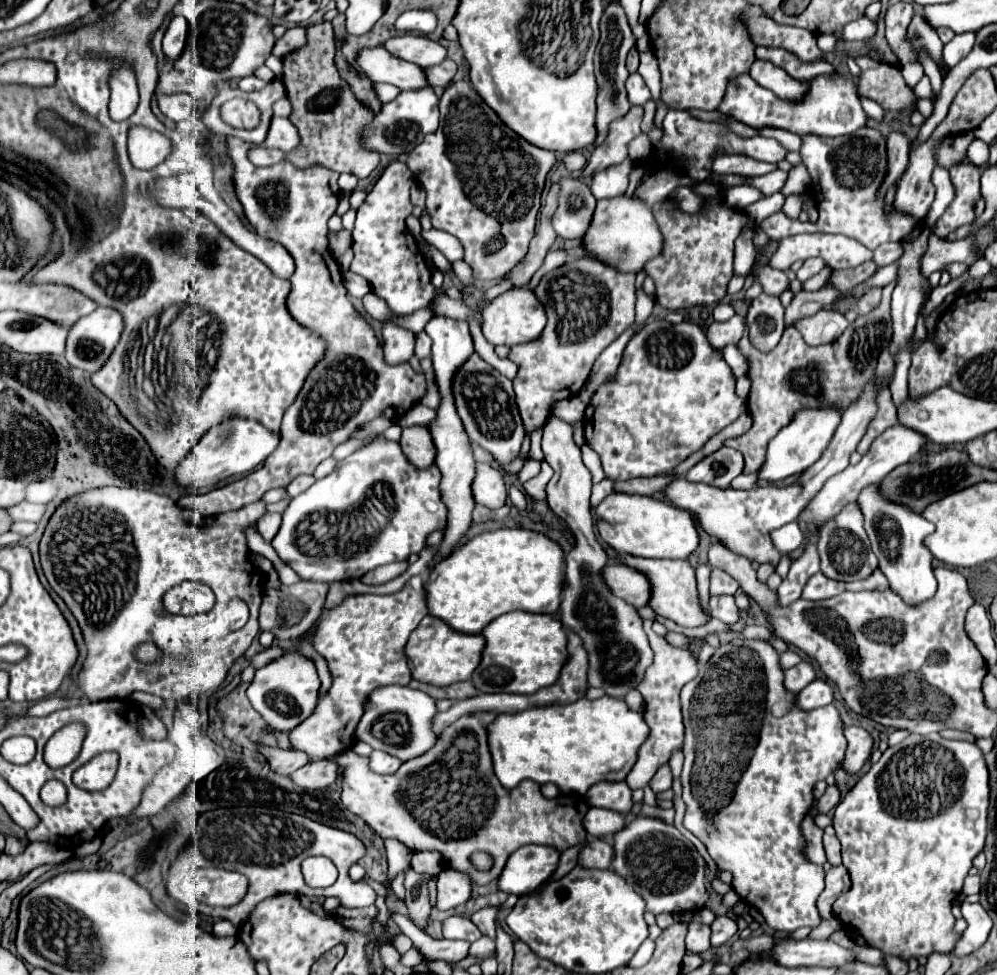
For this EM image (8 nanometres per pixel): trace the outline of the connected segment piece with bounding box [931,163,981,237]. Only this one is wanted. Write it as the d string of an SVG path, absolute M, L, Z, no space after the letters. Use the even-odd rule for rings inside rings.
M955 165L951 167L951 183L955 189L953 201L947 205L945 213L935 221L931 231L937 237L947 237L961 225L975 221L975 201L981 196L980 168L975 165Z

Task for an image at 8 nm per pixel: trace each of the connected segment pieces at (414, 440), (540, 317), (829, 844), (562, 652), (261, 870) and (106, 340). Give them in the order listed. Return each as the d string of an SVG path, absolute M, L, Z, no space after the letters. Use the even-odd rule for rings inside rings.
M425 427L403 429L399 445L405 457L419 469L429 467L435 461L435 445L431 443L431 433Z
M515 287L497 299L493 299L485 309L481 311L481 329L485 339L491 345L519 345L519 343L529 343L531 339L537 339L545 327L547 317L543 315L543 305L539 299L535 299L535 293L529 287Z
M825 835L825 837L823 837L823 847L825 847L827 861L829 861L831 865L839 865L839 863L842 863L841 845L840 842L837 841L837 837Z
M513 611L493 619L487 629L481 631L485 649L481 663L471 675L479 693L523 693L531 695L543 687L555 683L567 661L567 635L563 625L553 615L531 615L525 611Z
M233 807L233 809L215 809L201 815L201 841L191 841L187 849L175 859L169 871L193 871L201 867L223 867L229 871L239 871L249 879L247 895L235 907L207 907L199 905L197 909L229 919L233 925L241 925L247 921L251 907L255 903L279 895L279 893L293 893L293 895L317 895L317 897L337 897L341 907L369 907L376 900L375 891L367 883L353 883L349 879L349 867L357 863L365 855L365 845L351 833L327 827L323 823L315 823L303 815L273 809L273 807ZM311 855L325 855L329 857L339 877L327 889L311 889L301 881L301 861Z
M97 307L93 313L81 317L69 331L67 335L67 347L65 347L65 359L69 361L71 367L83 369L83 371L97 371L105 359L109 359L111 351L115 349L115 343L119 341L119 335L123 331L123 319L119 311L111 307Z

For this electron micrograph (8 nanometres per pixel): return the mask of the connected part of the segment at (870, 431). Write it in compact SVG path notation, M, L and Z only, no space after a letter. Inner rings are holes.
M879 387L877 389L879 393L877 393L877 413L875 413L875 417L873 417L873 421L869 423L869 427L867 427L867 431L865 431L865 435L863 435L863 439L859 441L859 445L857 445L857 451L863 455L863 453L867 453L867 447L871 445L871 441L879 435L879 433L883 433L887 427L891 427L891 425L895 425L897 423L897 409L895 409L895 405L893 405L893 401L891 401L891 391L885 387Z

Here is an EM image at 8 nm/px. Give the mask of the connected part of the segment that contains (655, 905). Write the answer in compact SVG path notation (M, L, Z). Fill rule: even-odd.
M591 807L583 817L583 827L587 835L607 837L613 835L613 859L611 869L621 875L627 885L631 885L647 903L647 911L653 915L661 913L685 913L705 907L709 901L709 889L705 883L707 863L693 847L689 839L685 839L677 827L667 825L661 819L653 817L637 817L625 827L625 817L615 815L615 811L603 811Z

